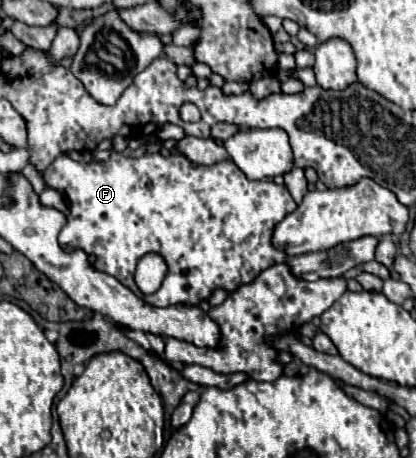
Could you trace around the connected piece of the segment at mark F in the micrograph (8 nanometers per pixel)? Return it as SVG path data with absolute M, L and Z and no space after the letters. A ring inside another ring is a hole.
M113 151L107 161L101 163L79 163L65 155L57 157L45 169L45 181L51 189L61 191L69 201L69 221L59 233L59 243L67 249L81 247L85 253L95 255L95 269L113 275L125 287L129 287L137 297L153 307L167 307L167 305L197 305L199 301L207 299L213 289L221 287L225 291L233 291L239 285L251 281L263 269L287 261L291 271L305 279L327 279L339 277L345 271L363 265L375 257L375 247L379 243L377 237L359 237L355 241L337 245L333 249L321 253L305 253L297 257L287 257L283 251L277 251L271 245L271 229L291 211L297 209L297 203L289 195L289 191L273 181L251 181L243 175L243 171L233 161L221 161L219 165L195 167L183 155L169 155L163 157L159 153L143 155L143 157L127 157L123 153ZM145 253L161 253L167 261L167 277L159 291L153 295L143 295L133 281L135 265Z

